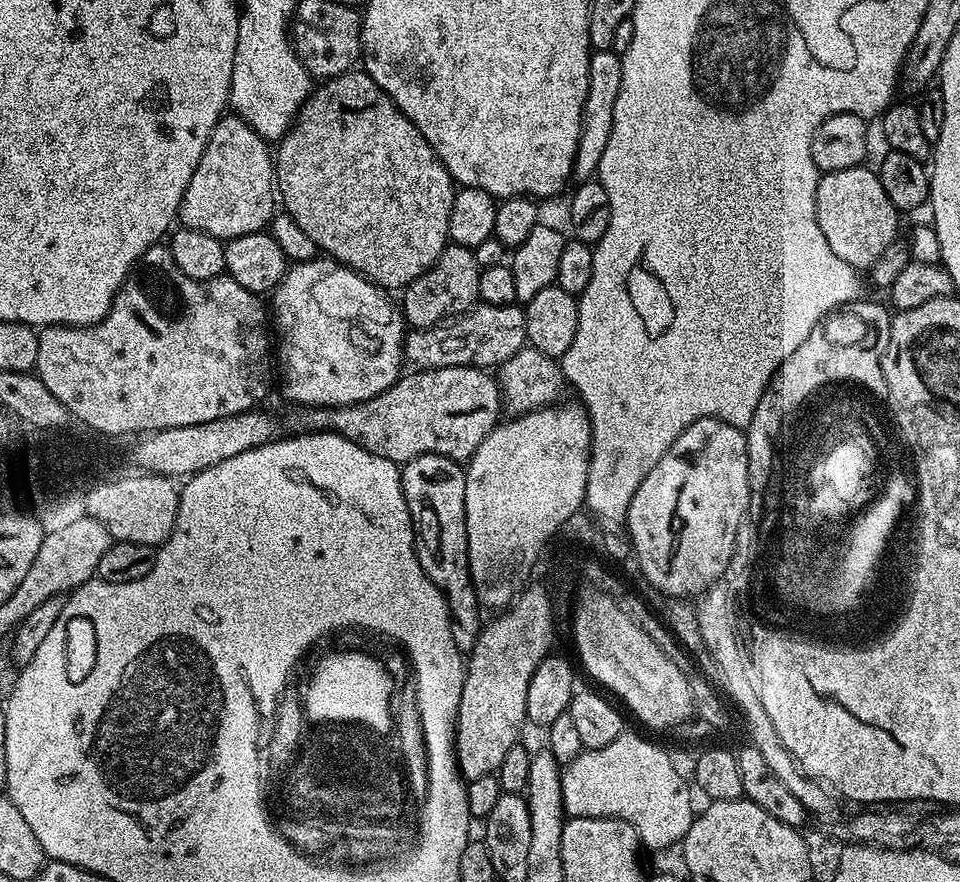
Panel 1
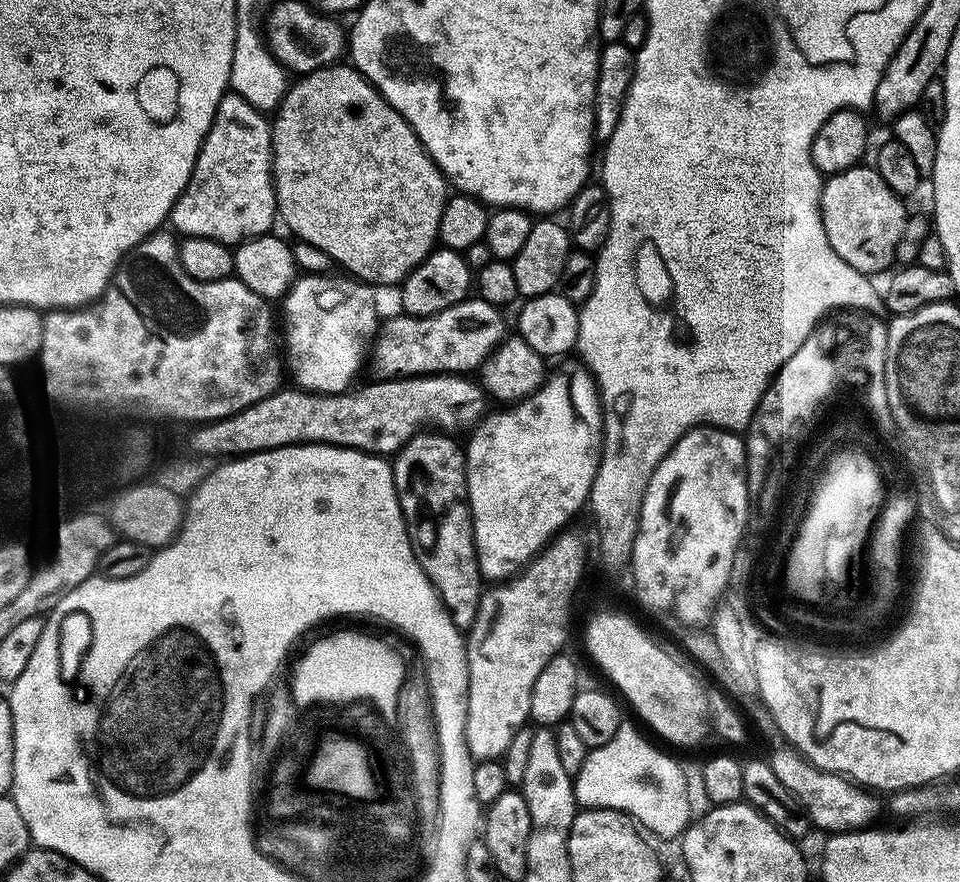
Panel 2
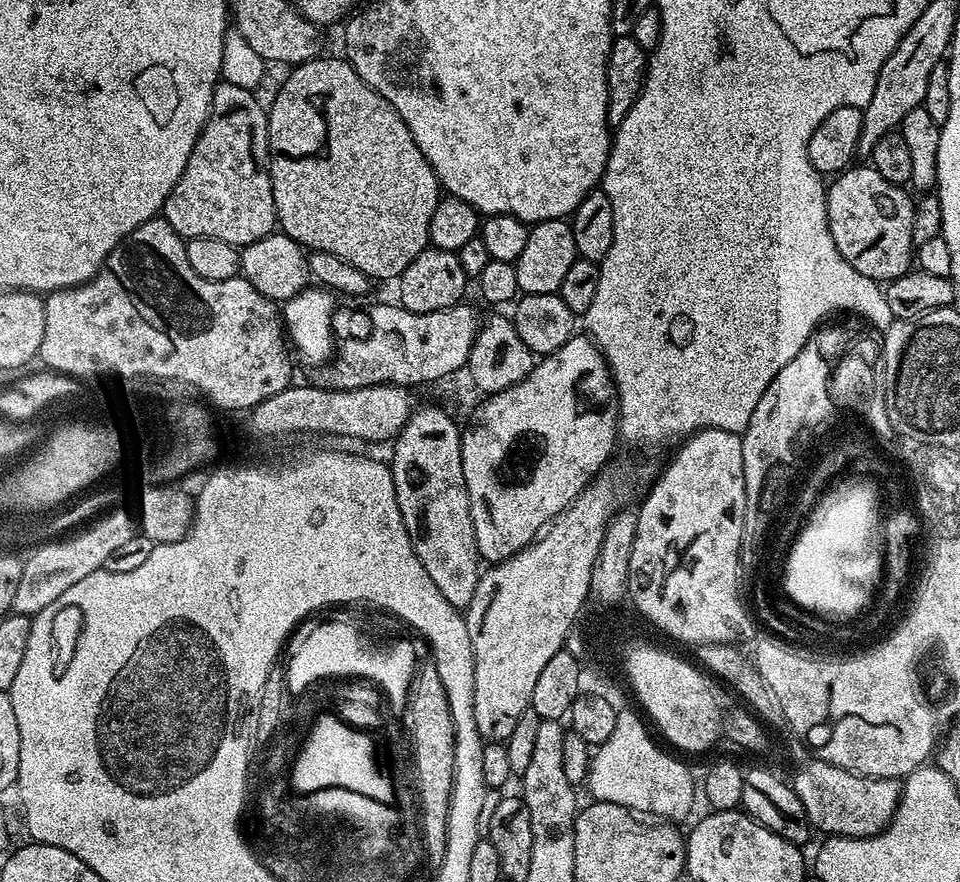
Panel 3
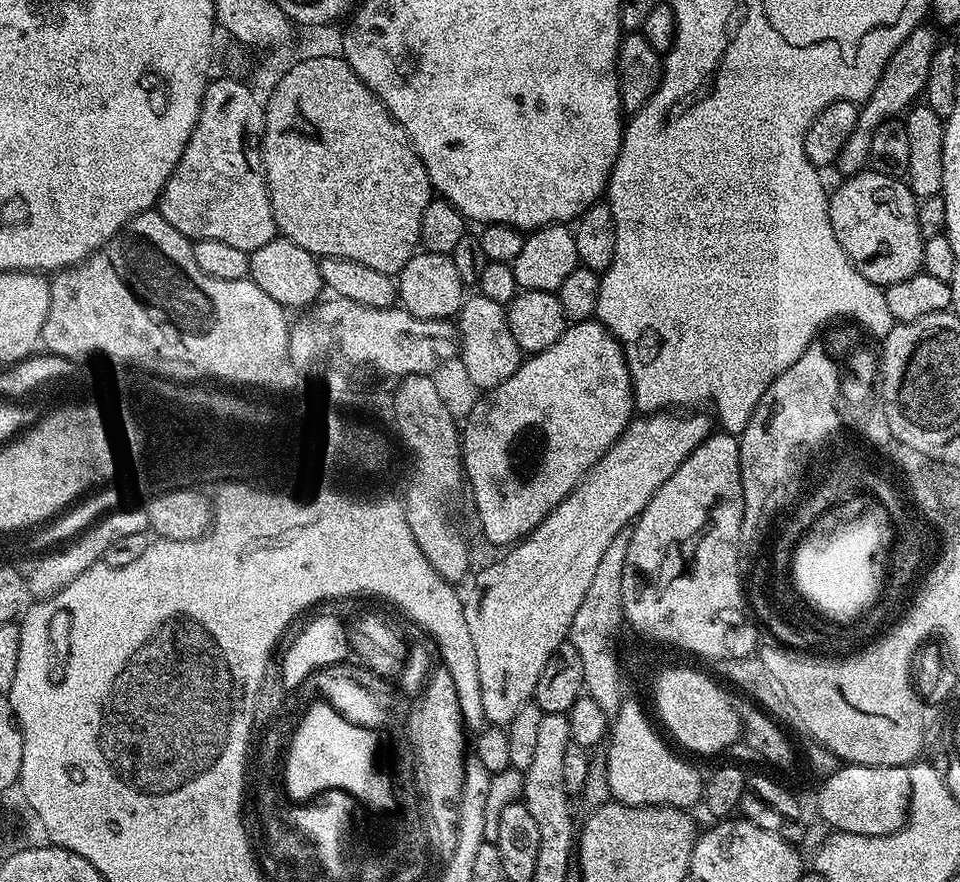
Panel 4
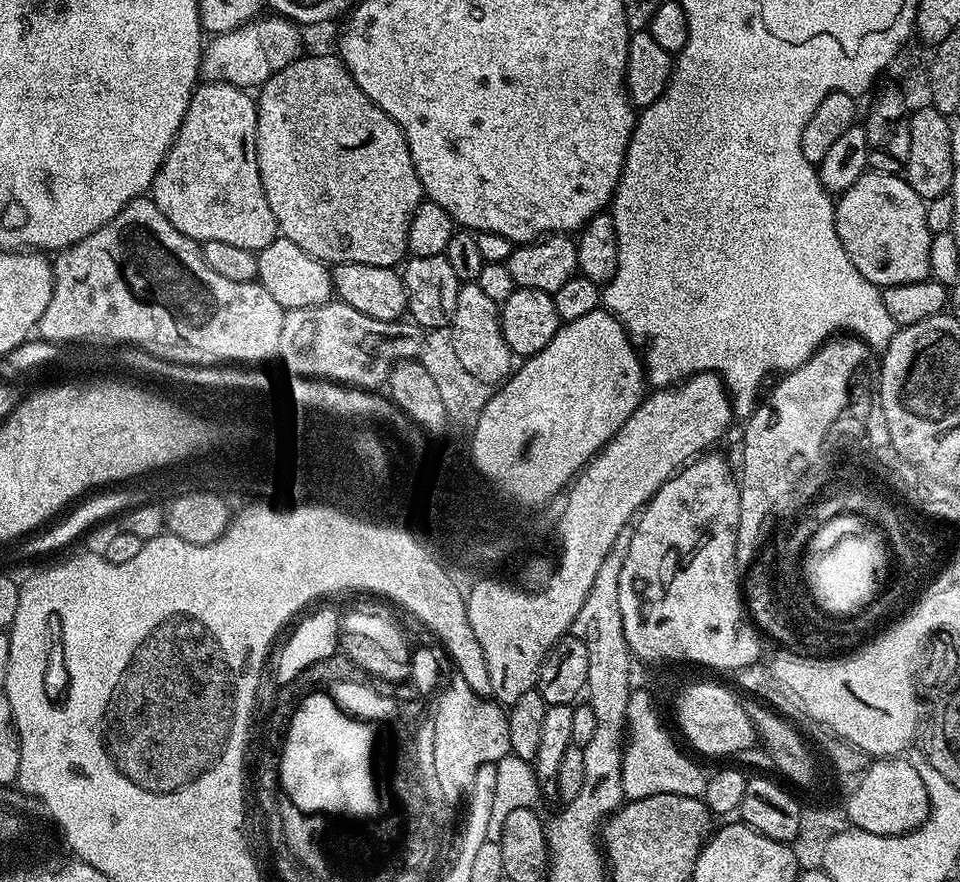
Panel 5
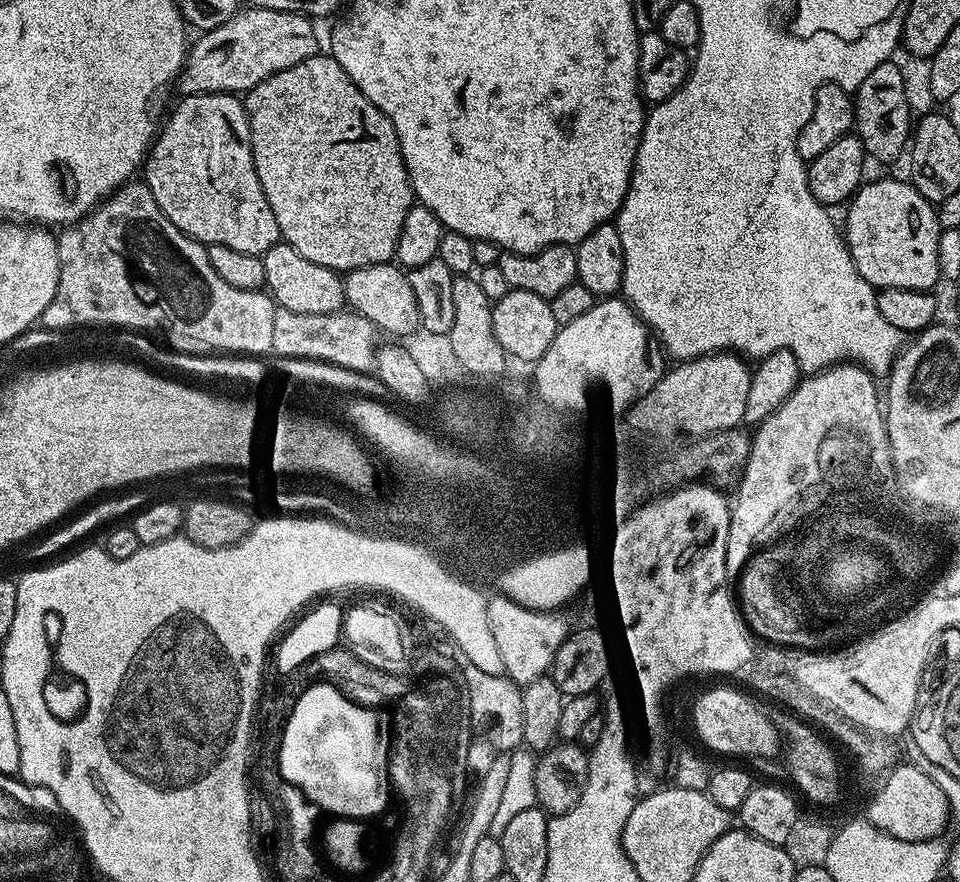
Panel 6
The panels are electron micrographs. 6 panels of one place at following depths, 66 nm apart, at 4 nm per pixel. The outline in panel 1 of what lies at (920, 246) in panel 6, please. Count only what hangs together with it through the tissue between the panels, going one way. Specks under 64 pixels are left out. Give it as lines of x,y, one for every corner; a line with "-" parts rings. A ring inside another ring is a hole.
868,166
823,173
816,187
816,217
822,235
830,242
830,250
857,270
871,269
883,251
898,239
896,227
901,219
890,198
886,198
879,175

